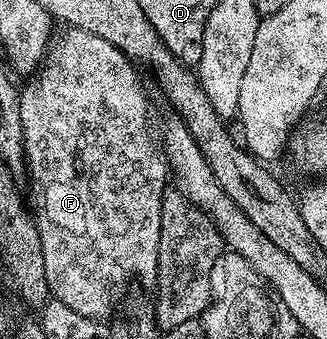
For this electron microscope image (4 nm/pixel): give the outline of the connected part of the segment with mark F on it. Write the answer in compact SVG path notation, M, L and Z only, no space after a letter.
M69 27L52 40L51 46L39 68L28 80L29 83L20 92L21 120L23 121L23 137L25 138L24 166L29 166L29 175L33 178L33 191L37 194L41 244L43 245L43 267L47 269L47 285L49 294L54 299L63 301L63 305L75 309L75 313L83 313L83 317L91 317L102 321L117 307L117 302L125 295L125 286L132 279L142 279L149 285L157 281L157 258L159 257L159 225L163 197L170 182L171 172L165 158L165 148L159 138L159 131L153 128L153 111L149 108L149 95L137 76L138 68L133 60L128 59L111 41L103 41L103 37L95 37L95 33L87 33L78 27Z

